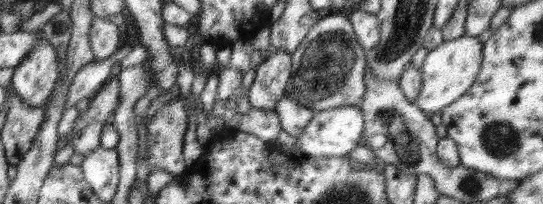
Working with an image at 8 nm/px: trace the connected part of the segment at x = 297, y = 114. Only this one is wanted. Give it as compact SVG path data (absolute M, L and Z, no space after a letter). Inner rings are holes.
M285 94L277 102L274 111L277 112L281 128L295 138L299 137L315 113L313 109L297 103L293 96Z

